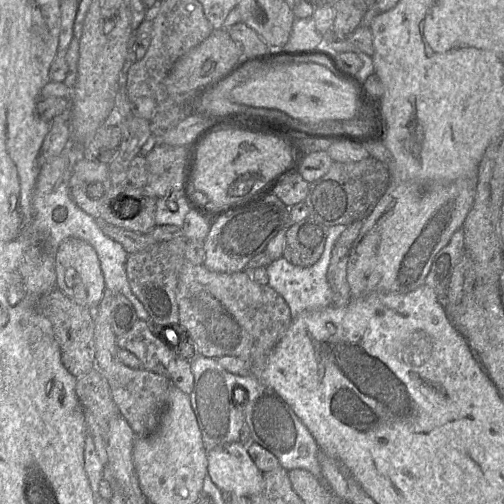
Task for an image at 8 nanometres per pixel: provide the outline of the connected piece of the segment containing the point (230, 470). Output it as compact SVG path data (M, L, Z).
M241 442L215 447L208 451L207 460L208 475L221 491L249 497L264 489L263 472Z

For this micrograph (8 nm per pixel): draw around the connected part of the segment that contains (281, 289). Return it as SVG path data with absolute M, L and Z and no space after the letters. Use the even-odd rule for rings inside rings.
M335 225L328 229L324 251L320 259L310 267L293 265L283 256L274 260L266 267L269 281L268 285L280 294L291 310L293 319L303 311L316 311L332 305L333 291L327 280L327 272L331 261L332 250L339 237L345 230L344 225Z

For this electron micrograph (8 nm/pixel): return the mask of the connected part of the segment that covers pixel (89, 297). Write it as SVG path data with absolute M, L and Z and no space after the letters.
M67 238L53 252L56 286L79 305L95 309L102 300L105 283L95 249L79 238Z

